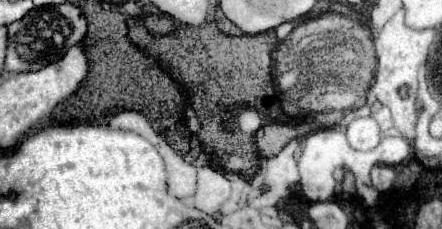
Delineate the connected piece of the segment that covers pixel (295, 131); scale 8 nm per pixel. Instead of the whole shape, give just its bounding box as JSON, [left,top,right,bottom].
[255,123,309,157]

